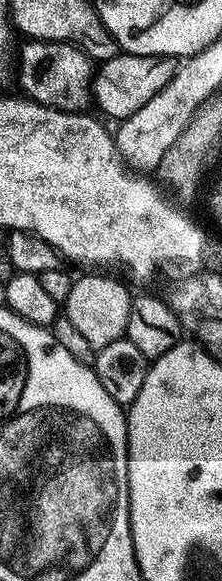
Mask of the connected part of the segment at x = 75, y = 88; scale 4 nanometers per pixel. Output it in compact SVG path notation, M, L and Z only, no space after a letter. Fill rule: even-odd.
M31 38L23 43L18 50L18 82L22 85L21 93L34 102L57 110L81 111L85 107L82 105L89 103L92 98L92 59L67 42L45 42Z

